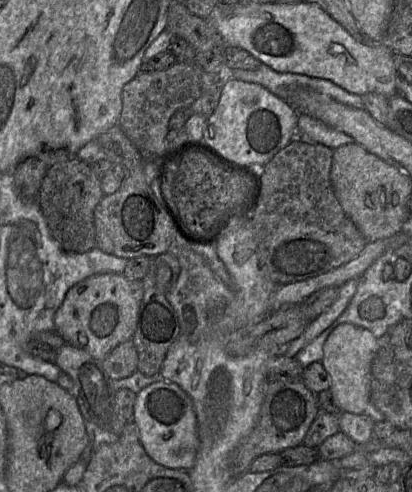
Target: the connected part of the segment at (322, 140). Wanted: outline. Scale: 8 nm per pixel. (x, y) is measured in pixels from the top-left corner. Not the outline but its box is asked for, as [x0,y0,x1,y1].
[295,114,355,150]

